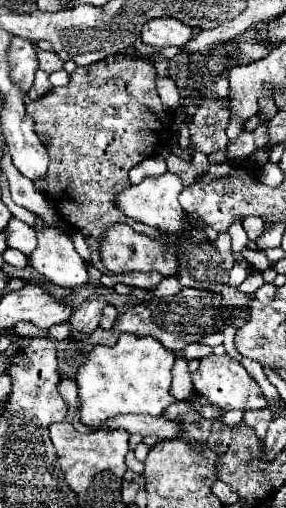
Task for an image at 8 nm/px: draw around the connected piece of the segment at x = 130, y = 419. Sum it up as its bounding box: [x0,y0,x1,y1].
[74,414,182,439]

